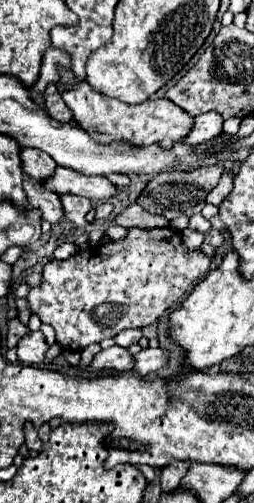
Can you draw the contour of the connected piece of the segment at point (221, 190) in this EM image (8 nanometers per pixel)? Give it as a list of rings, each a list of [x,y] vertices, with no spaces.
[[[223,173],[219,185],[207,195],[207,203],[219,207],[219,203],[225,201],[225,197],[231,193],[231,181],[233,181],[233,173]]]

